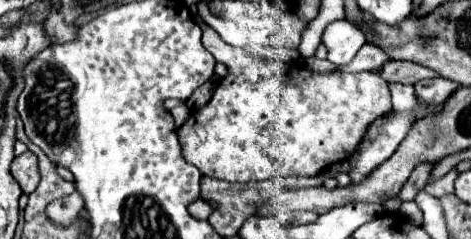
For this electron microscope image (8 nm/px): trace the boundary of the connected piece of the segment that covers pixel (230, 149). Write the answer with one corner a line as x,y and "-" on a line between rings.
203,25
203,45
217,63
227,67
227,75
219,81
211,101
179,129
179,141
185,161
201,169
205,177
223,179
229,183
251,183
279,177
311,177
325,171
329,165
349,159
369,125
391,113
389,85
373,71
363,73
317,73
305,65
289,65
279,59
253,57
245,49
227,45
215,29

